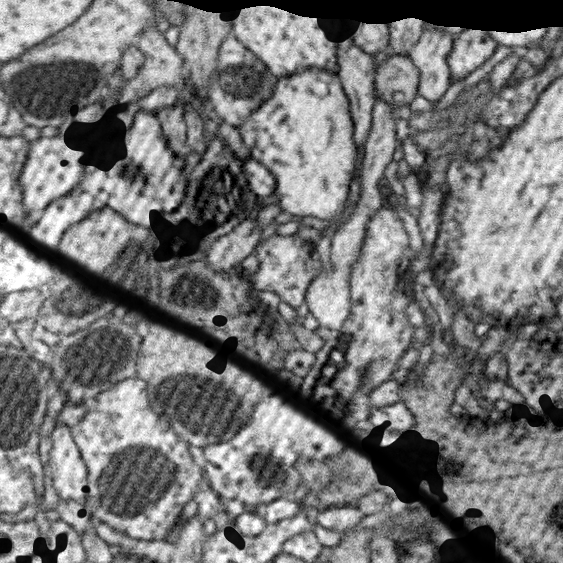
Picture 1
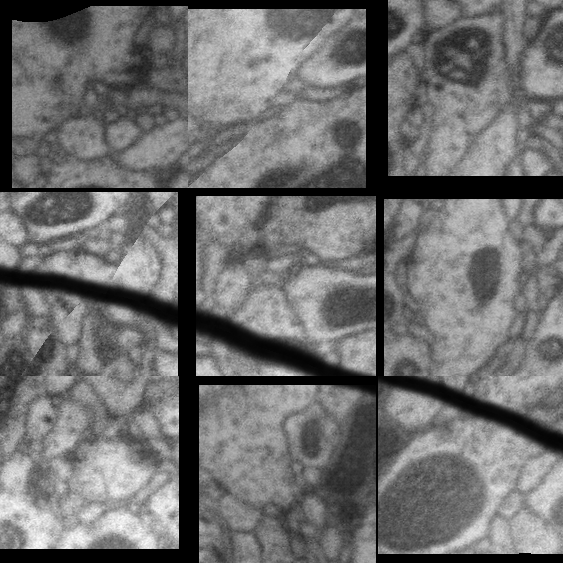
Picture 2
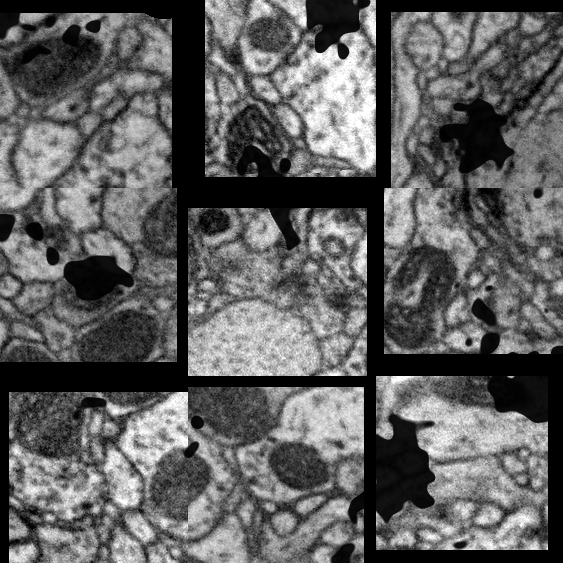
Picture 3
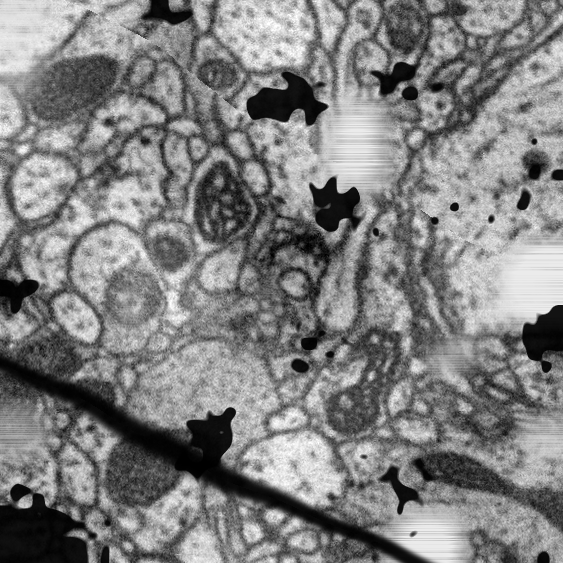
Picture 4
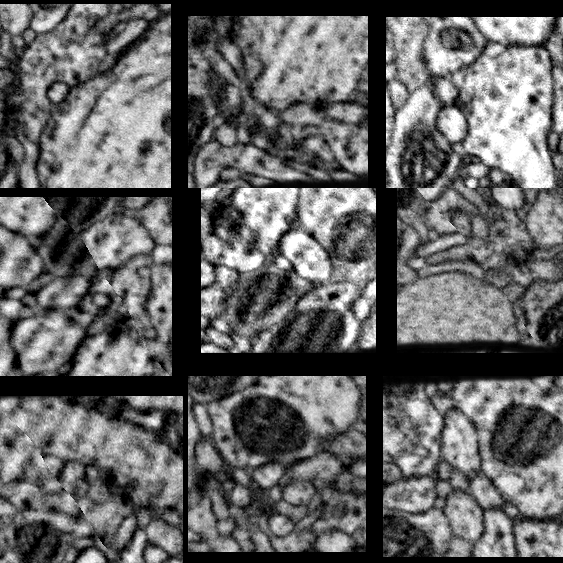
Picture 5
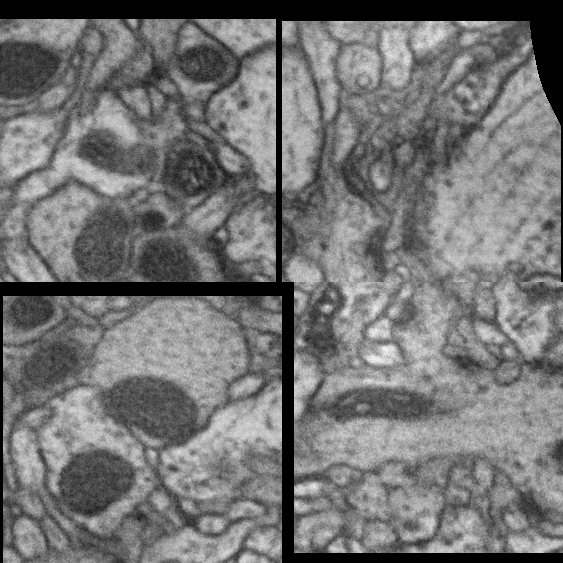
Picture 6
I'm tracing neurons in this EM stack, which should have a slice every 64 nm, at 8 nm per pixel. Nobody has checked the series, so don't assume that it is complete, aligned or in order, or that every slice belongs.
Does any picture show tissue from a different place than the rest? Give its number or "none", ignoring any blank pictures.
2

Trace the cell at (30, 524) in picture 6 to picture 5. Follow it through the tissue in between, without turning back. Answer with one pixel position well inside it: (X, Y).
(466, 516)

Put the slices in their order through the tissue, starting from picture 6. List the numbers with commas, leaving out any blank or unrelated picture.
6, 1, 3, 4, 5

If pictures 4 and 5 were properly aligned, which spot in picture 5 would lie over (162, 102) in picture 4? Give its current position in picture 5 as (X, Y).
(151, 225)

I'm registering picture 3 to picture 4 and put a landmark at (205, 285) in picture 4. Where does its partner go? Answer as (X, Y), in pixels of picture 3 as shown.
(244, 250)

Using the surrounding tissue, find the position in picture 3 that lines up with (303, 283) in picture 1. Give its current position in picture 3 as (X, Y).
(348, 249)

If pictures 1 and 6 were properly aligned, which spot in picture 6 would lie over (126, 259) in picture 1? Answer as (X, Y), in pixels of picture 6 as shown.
(98, 231)

